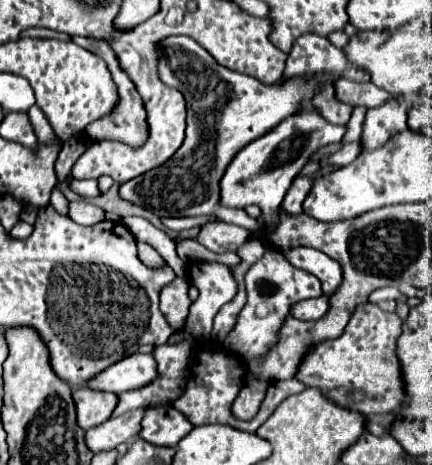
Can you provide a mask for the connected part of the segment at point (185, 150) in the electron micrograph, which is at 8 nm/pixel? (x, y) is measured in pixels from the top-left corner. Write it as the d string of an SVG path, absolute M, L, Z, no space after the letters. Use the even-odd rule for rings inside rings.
M173 35L157 43L159 51L159 79L173 89L179 89L185 95L187 101L187 137L181 145L181 149L169 157L161 167L155 167L135 179L129 179L119 185L119 197L151 211L157 217L193 217L193 215L215 215L217 219L233 225L241 225L249 231L257 231L257 221L249 217L243 209L227 209L219 205L219 179L223 177L227 165L231 159L251 141L257 137L265 135L269 129L277 127L285 117L293 115L297 109L301 109L303 101L307 101L315 91L319 81L333 81L331 77L325 75L315 75L315 77L295 77L289 81L279 81L273 85L261 85L261 81L241 75L237 71L229 71L227 67L219 65L207 49L203 49L197 41L193 41L187 35Z

